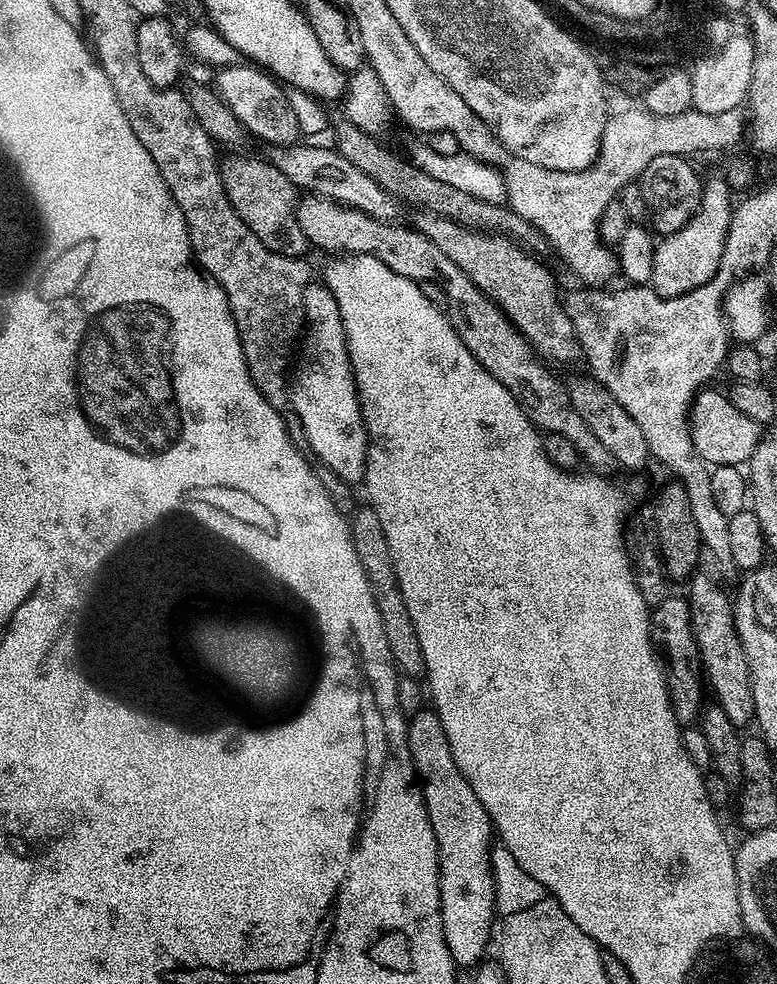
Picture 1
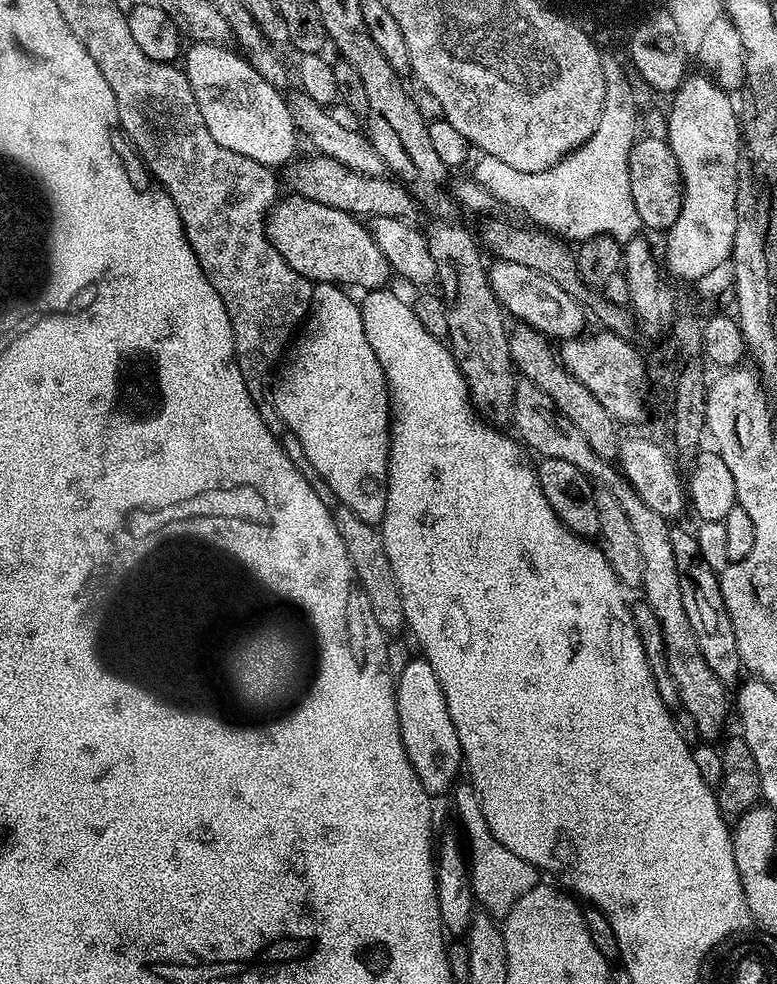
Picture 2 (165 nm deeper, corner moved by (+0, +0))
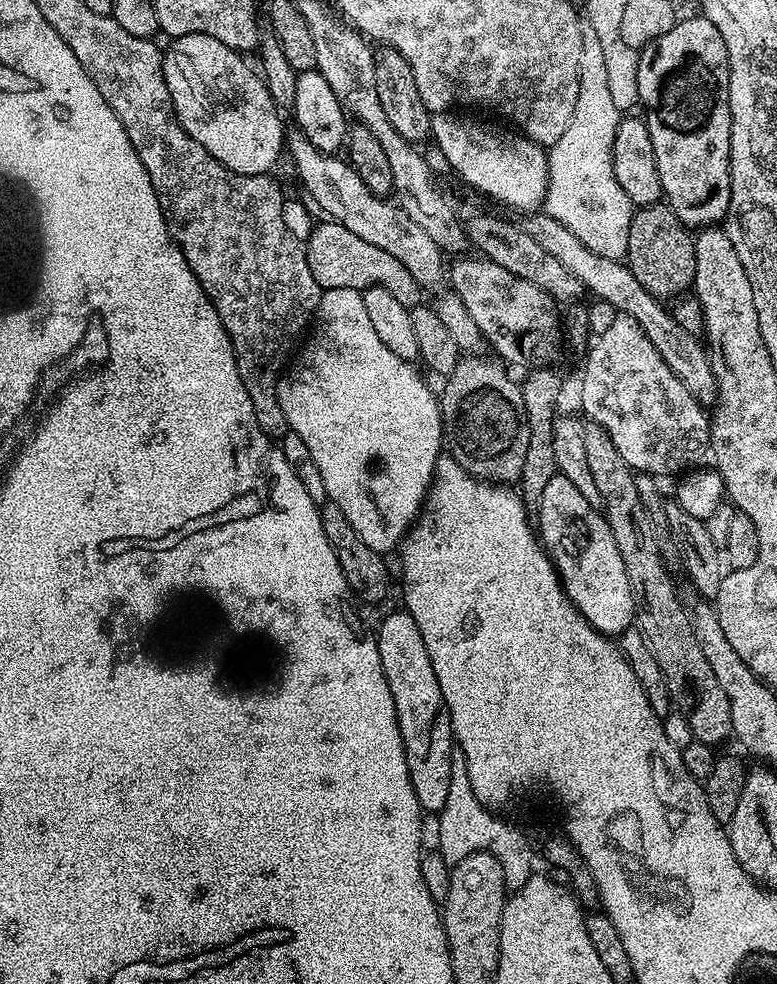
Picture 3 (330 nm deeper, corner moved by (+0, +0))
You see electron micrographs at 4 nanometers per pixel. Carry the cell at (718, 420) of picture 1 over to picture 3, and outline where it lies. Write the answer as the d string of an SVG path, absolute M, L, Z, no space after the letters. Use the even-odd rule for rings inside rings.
M476 254L471 255L465 260L453 259L456 261L453 264L451 261L446 276L450 281L451 291L456 292L458 298L462 298L462 306L466 306L470 318L474 318L478 330L484 335L487 347L493 348L497 352L493 353L508 366L524 364L527 360L536 360L532 362L551 361L548 359L555 354L556 343L560 344L562 340L562 320L558 312L555 312L555 308L558 307L557 301L546 295L538 286L534 286L534 282L526 282L522 278L510 274L510 270L502 270L502 266L498 266L498 262L485 260Z

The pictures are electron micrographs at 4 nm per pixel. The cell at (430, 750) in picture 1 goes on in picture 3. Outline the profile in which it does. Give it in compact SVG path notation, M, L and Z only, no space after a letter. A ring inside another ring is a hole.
M399 611L390 613L381 622L380 629L375 629L374 635L390 694L394 694L396 717L414 794L418 794L418 802L425 813L438 814L442 806L446 806L446 794L450 791L454 747L450 710L446 698L442 698L442 686L438 686L434 666L430 666L430 654L426 654L426 642L422 642L418 622L414 622L408 611Z

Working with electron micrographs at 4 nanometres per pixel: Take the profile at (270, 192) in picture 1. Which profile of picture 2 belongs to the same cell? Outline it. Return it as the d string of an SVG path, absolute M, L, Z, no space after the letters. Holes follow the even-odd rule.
M295 194L273 204L264 221L269 242L282 254L285 262L299 276L316 284L357 284L363 290L380 290L385 287L388 276L393 275L390 265L378 250L371 231L364 228L351 212L343 212L334 206L322 206L322 202L307 200Z

